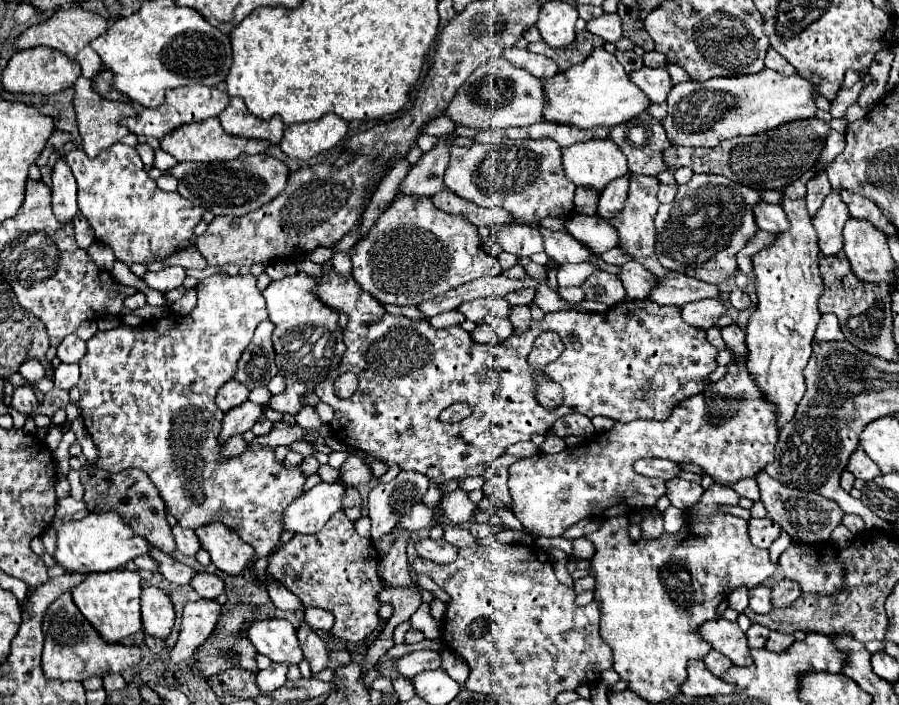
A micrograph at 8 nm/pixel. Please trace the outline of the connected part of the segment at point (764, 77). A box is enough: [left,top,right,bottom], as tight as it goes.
[663,69,821,147]

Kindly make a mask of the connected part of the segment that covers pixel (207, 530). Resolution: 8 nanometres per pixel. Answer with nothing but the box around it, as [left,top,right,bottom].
[197,523,255,575]

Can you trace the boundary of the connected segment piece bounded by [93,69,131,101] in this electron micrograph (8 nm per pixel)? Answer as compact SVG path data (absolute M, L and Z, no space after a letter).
M103 71L99 77L93 79L93 85L95 85L95 91L99 91L105 99L113 99L113 101L131 101L129 97L123 97L123 93L119 93L113 85L111 85L111 71Z

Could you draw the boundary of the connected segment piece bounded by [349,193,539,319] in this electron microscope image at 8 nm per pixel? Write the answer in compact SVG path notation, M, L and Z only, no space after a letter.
M399 193L393 201L389 201L389 205L377 217L375 225L351 249L349 255L353 263L353 277L363 291L373 295L383 305L421 303L419 309L427 319L447 309L457 309L461 303L473 301L477 297L505 295L515 289L539 285L539 281L531 277L523 281L515 281L501 275L503 267L493 255L485 251L477 227L471 225L467 217L459 217L455 213L443 213L443 209L435 209L435 205L431 205L431 197L425 195L419 197L419 195Z

